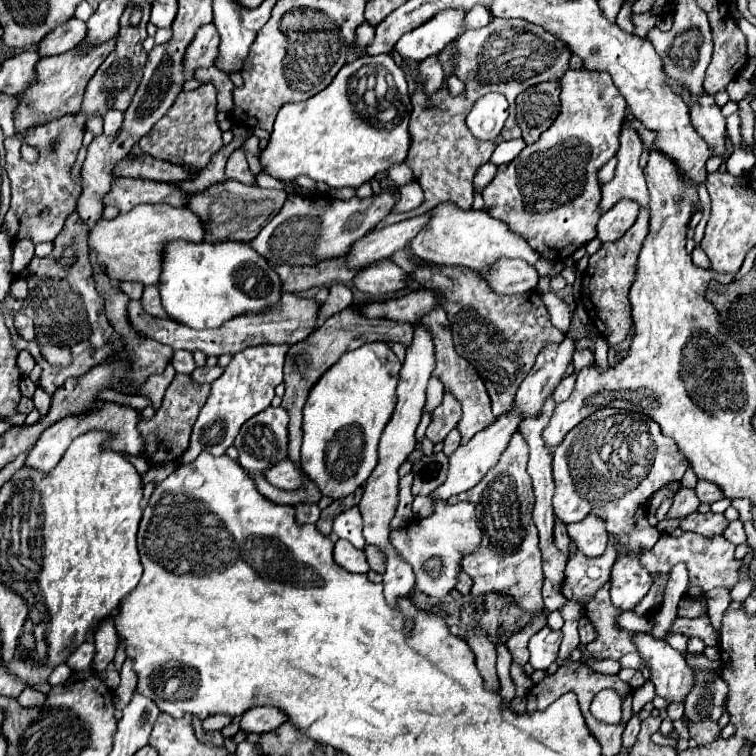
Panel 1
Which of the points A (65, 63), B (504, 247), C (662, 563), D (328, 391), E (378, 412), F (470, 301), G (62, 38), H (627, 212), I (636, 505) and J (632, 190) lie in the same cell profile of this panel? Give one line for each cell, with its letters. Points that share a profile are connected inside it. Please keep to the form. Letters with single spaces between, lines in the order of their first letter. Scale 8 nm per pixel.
A
B
C
D E
F
G
H
I
J

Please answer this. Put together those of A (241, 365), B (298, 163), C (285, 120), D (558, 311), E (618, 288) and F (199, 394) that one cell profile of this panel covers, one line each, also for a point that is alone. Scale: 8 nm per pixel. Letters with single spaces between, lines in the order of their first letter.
A
B C
D
E
F

